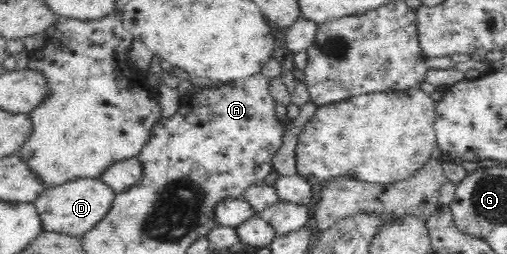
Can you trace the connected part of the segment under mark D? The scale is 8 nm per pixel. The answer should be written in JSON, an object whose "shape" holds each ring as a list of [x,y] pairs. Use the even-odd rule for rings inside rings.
{"shape":[[[100,177],[74,179],[64,184],[48,187],[36,200],[45,231],[61,232],[70,236],[84,236],[112,210],[117,192]]]}

